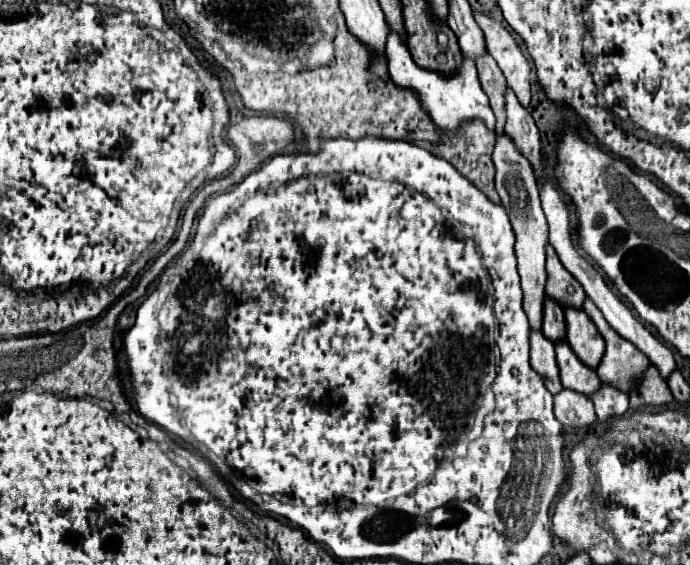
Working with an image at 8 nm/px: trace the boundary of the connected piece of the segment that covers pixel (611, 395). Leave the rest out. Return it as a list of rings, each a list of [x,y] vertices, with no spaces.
[[[601,385],[601,389],[591,397],[591,401],[601,423],[607,423],[611,417],[623,415],[629,409],[629,397],[611,385]]]

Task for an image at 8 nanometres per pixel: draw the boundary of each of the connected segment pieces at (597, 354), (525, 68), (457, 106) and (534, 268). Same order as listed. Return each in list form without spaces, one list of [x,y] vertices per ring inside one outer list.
[[[565,309],[567,321],[567,343],[573,353],[591,369],[597,369],[601,363],[601,355],[605,353],[605,341],[593,321],[585,315],[585,311]]]
[[[475,13],[475,21],[483,29],[485,41],[487,41],[487,51],[497,61],[499,69],[503,71],[507,85],[517,95],[519,103],[523,107],[527,107],[531,101],[531,89],[529,89],[531,67],[529,67],[529,61],[525,59],[525,55],[521,53],[515,39],[509,35],[509,31],[505,31],[501,27],[501,23],[489,19],[483,13]]]
[[[393,31],[389,33],[385,53],[389,59],[391,81],[401,89],[413,89],[413,93],[417,93],[417,97],[421,101],[421,107],[425,107],[425,113],[429,113],[429,117],[433,117],[433,123],[437,127],[447,129],[447,131],[457,131],[465,121],[483,121],[489,131],[495,131],[495,115],[489,109],[489,99],[487,99],[485,91],[481,89],[481,83],[477,79],[477,69],[471,59],[463,57],[463,63],[461,63],[457,75],[447,79],[441,73],[417,67],[415,61],[411,59],[407,45],[401,43],[401,37]]]
[[[509,135],[497,137],[497,145],[493,151],[493,163],[497,169],[495,177],[495,187],[501,197],[501,203],[511,219],[513,233],[517,237],[515,243],[515,253],[519,261],[519,275],[521,275],[521,289],[523,289],[523,309],[529,317],[531,329],[541,329],[541,317],[543,317],[543,301],[545,301],[545,281],[547,281],[547,271],[545,271],[545,245],[549,241],[549,229],[547,221],[541,209],[539,201],[539,191],[535,185],[533,169],[531,163],[517,153],[513,141]]]

